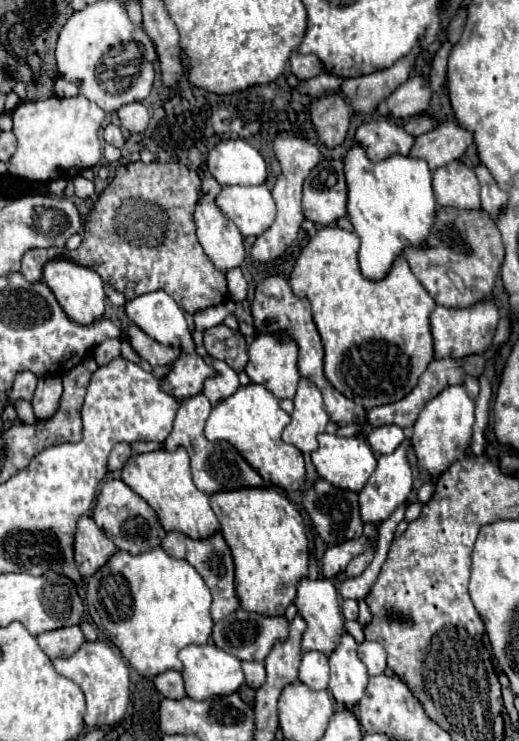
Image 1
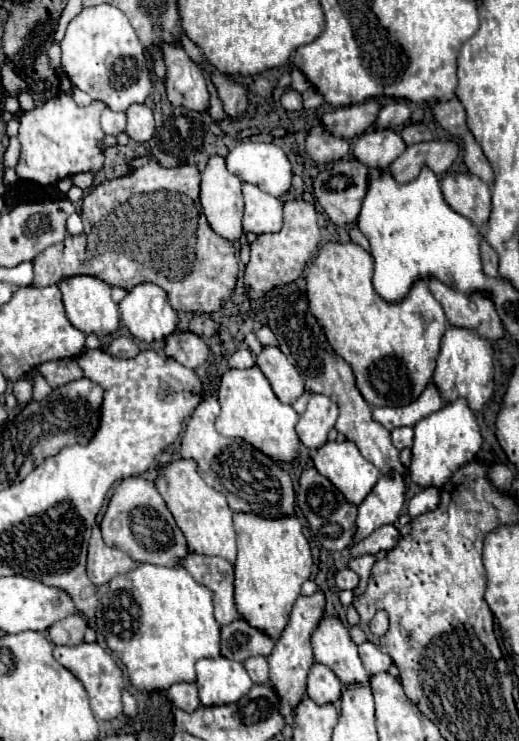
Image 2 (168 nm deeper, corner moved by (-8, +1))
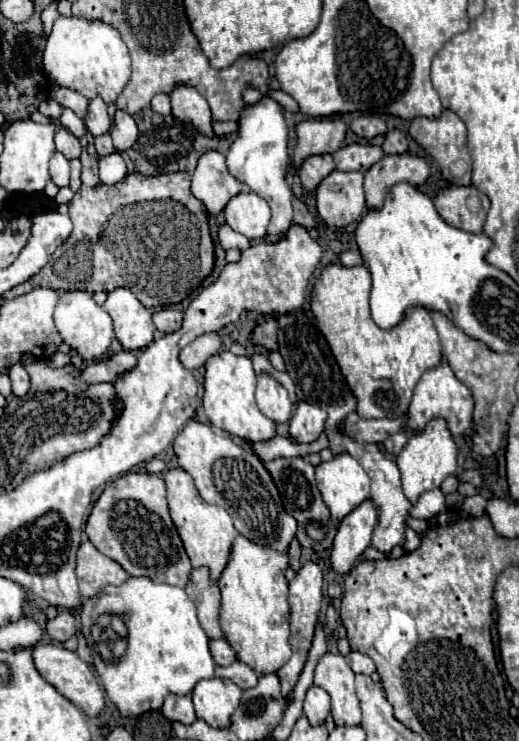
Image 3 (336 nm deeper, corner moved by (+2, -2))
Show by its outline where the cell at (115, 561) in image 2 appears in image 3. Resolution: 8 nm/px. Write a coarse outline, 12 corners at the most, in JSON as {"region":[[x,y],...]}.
{"region":[[89,539],[79,547],[75,571],[85,599],[129,573],[99,553]]}

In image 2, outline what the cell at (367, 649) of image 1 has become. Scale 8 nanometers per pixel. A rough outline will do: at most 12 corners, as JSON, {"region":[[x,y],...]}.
{"region":[[363,642],[359,656],[369,674],[387,672],[391,656],[375,644]]}

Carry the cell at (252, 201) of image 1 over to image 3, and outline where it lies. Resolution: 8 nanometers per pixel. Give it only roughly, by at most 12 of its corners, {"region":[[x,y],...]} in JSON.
{"region":[[253,191],[225,207],[227,225],[247,239],[265,237],[271,209]]}

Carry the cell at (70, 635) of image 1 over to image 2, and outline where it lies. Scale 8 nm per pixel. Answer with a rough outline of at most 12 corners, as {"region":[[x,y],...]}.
{"region":[[71,614],[49,628],[53,644],[83,642],[87,620]]}

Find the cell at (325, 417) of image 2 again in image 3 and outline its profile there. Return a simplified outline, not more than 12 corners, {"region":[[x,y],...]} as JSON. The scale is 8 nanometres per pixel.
{"region":[[299,401],[289,419],[295,443],[313,443],[325,425],[327,413]]}

